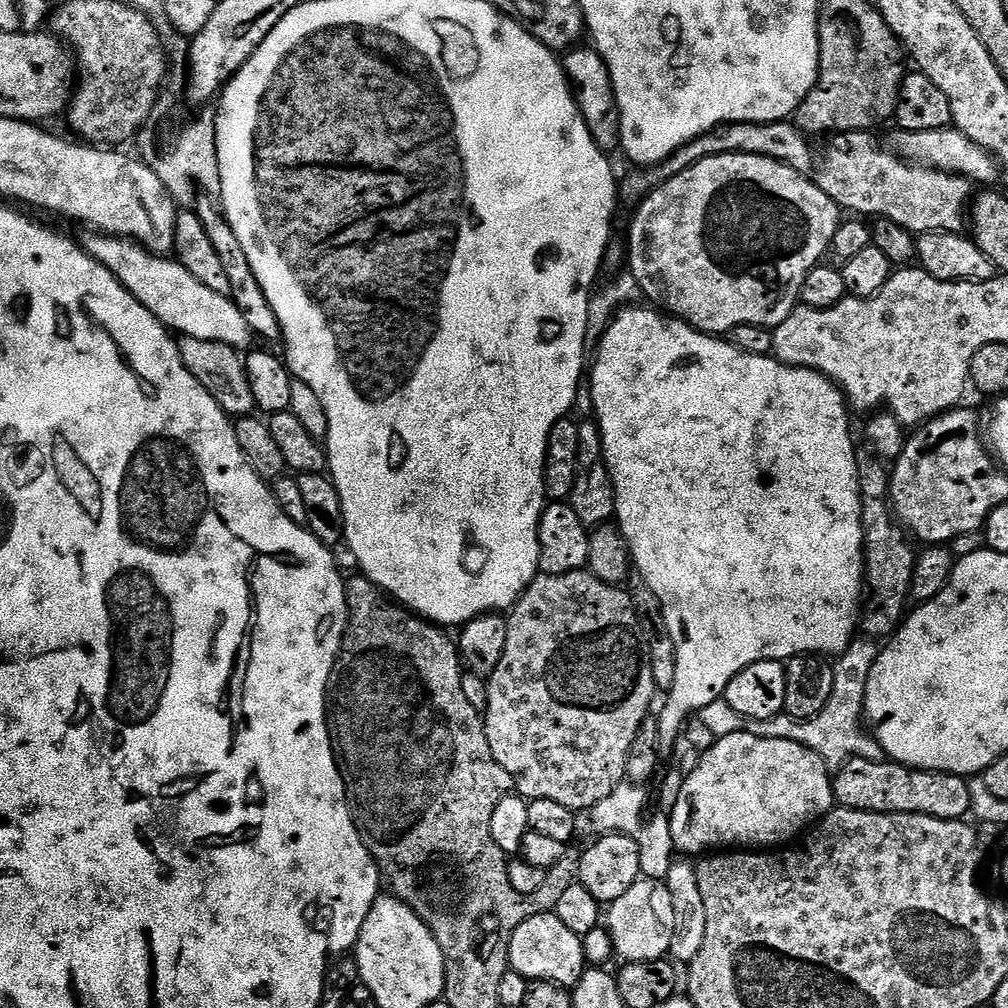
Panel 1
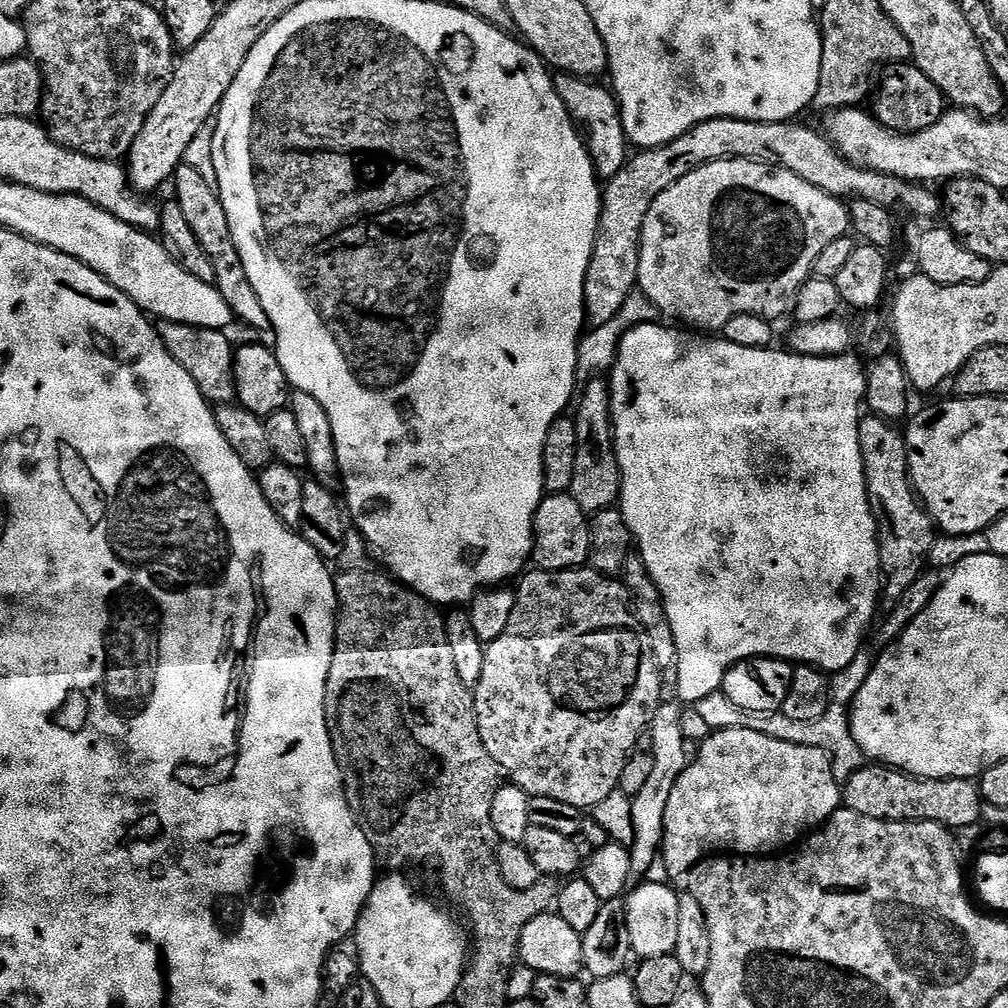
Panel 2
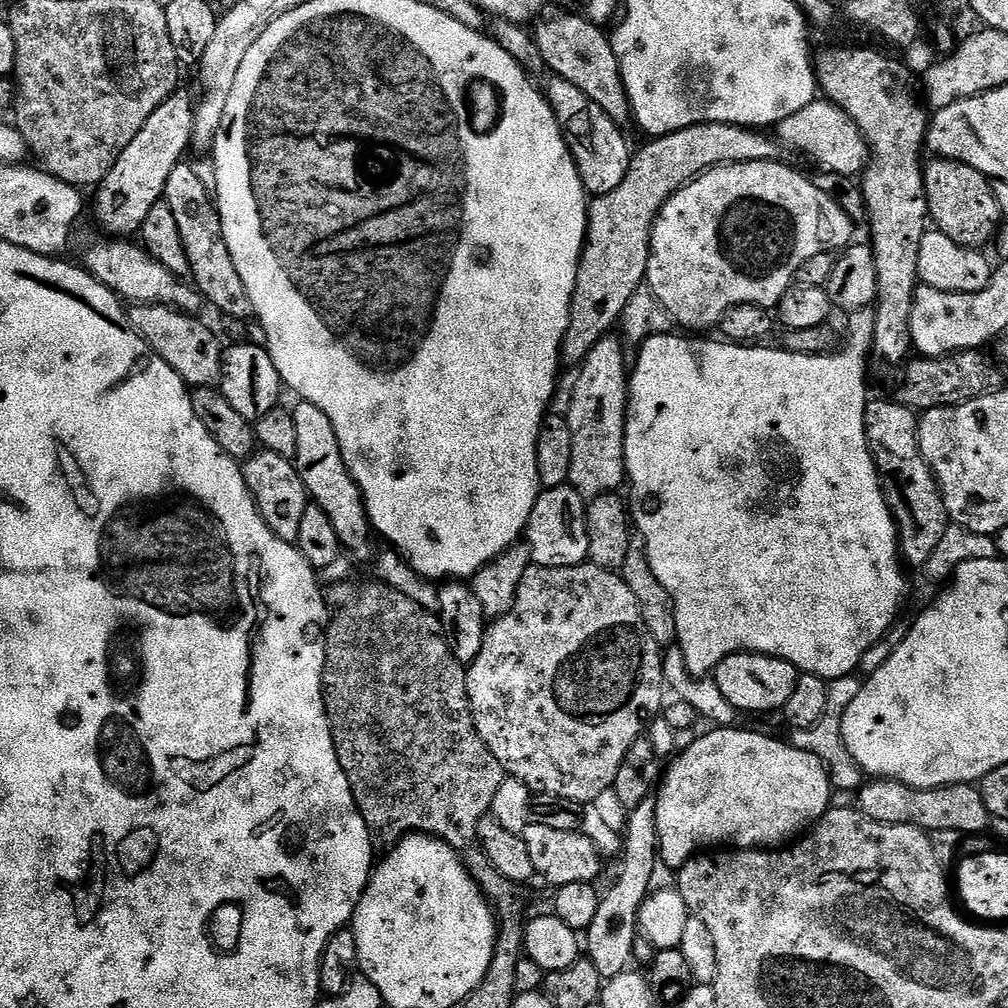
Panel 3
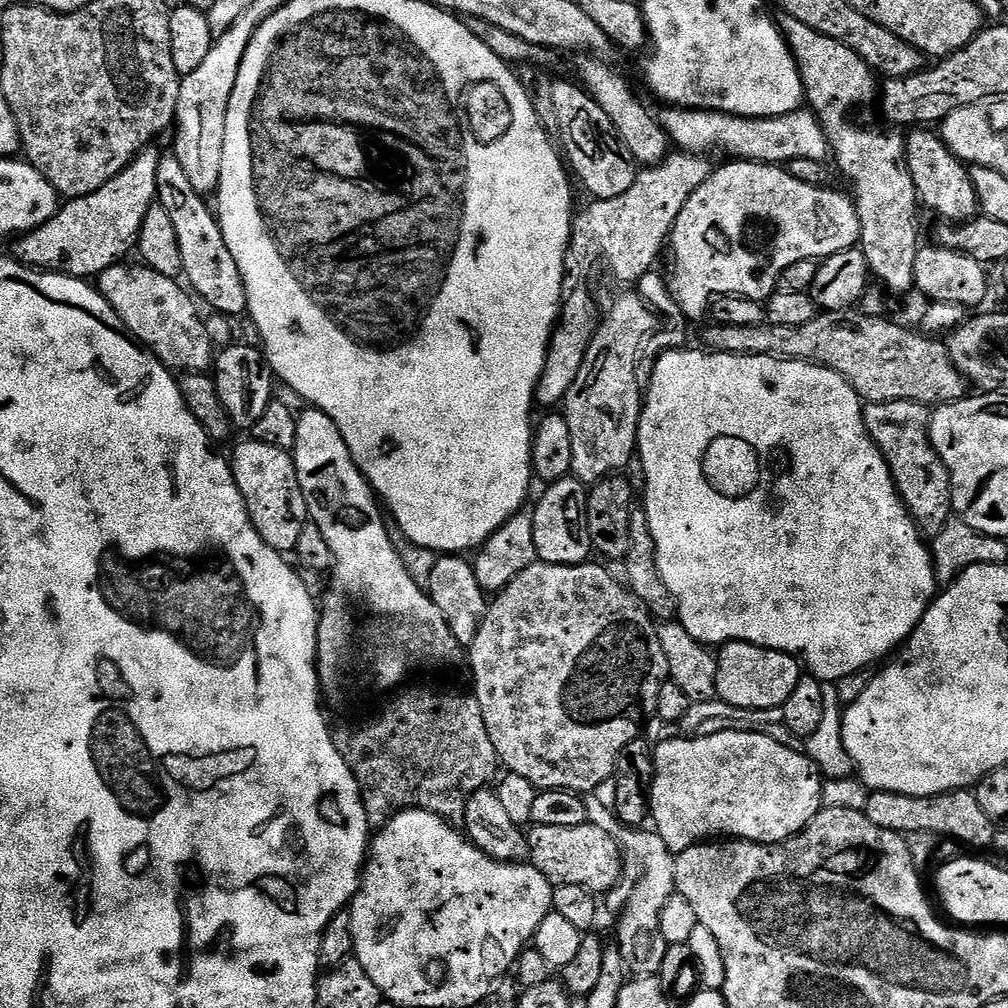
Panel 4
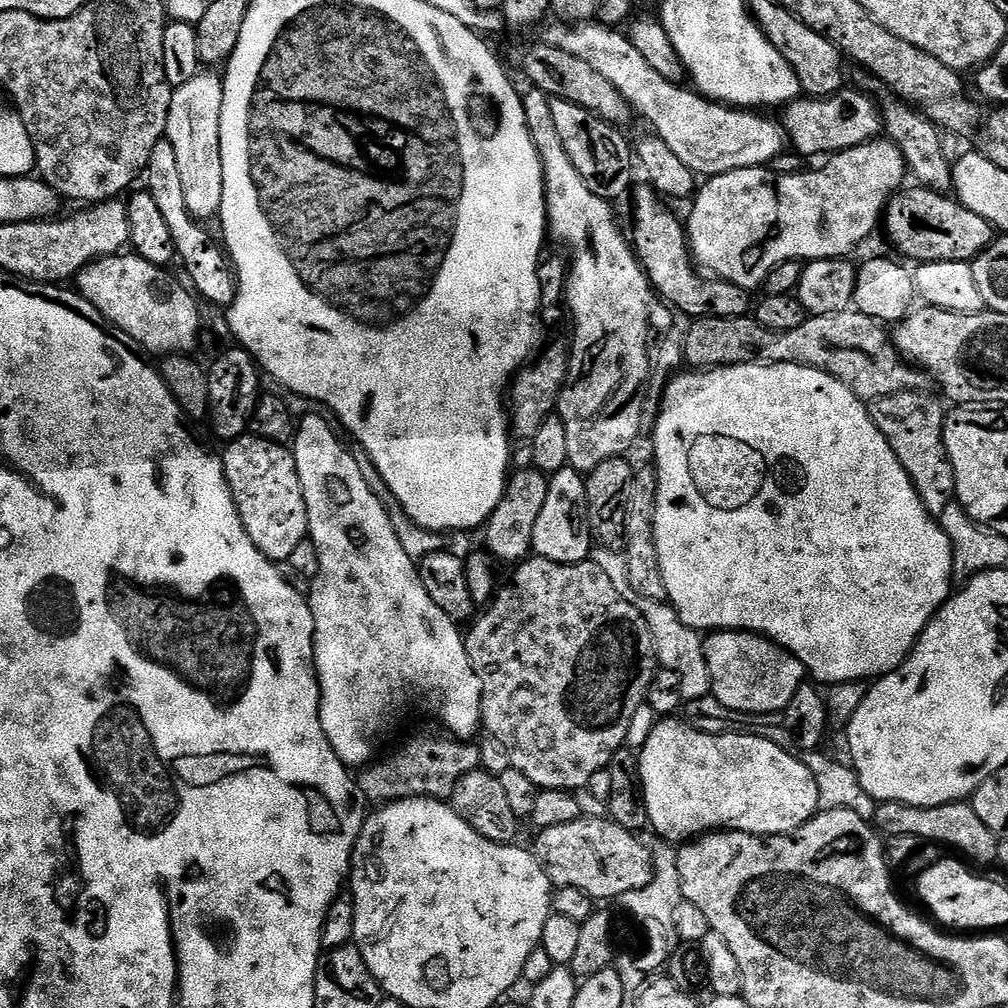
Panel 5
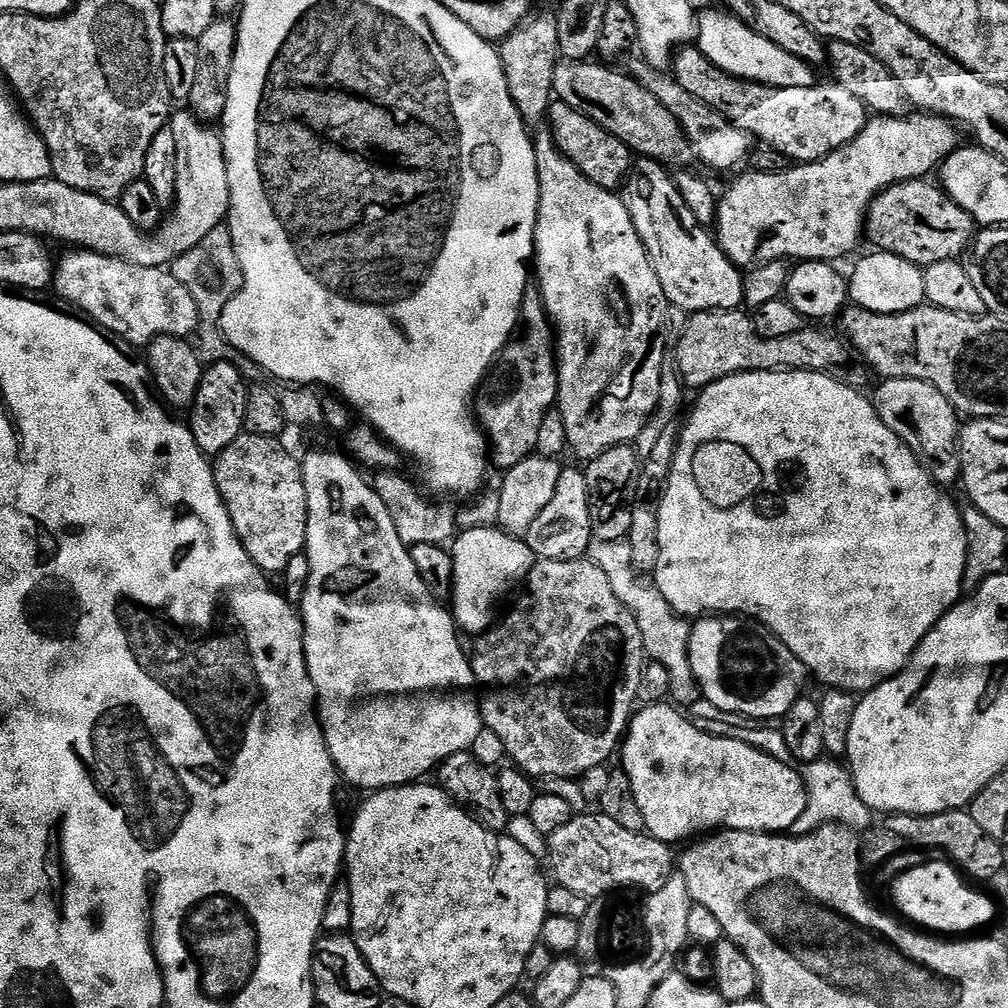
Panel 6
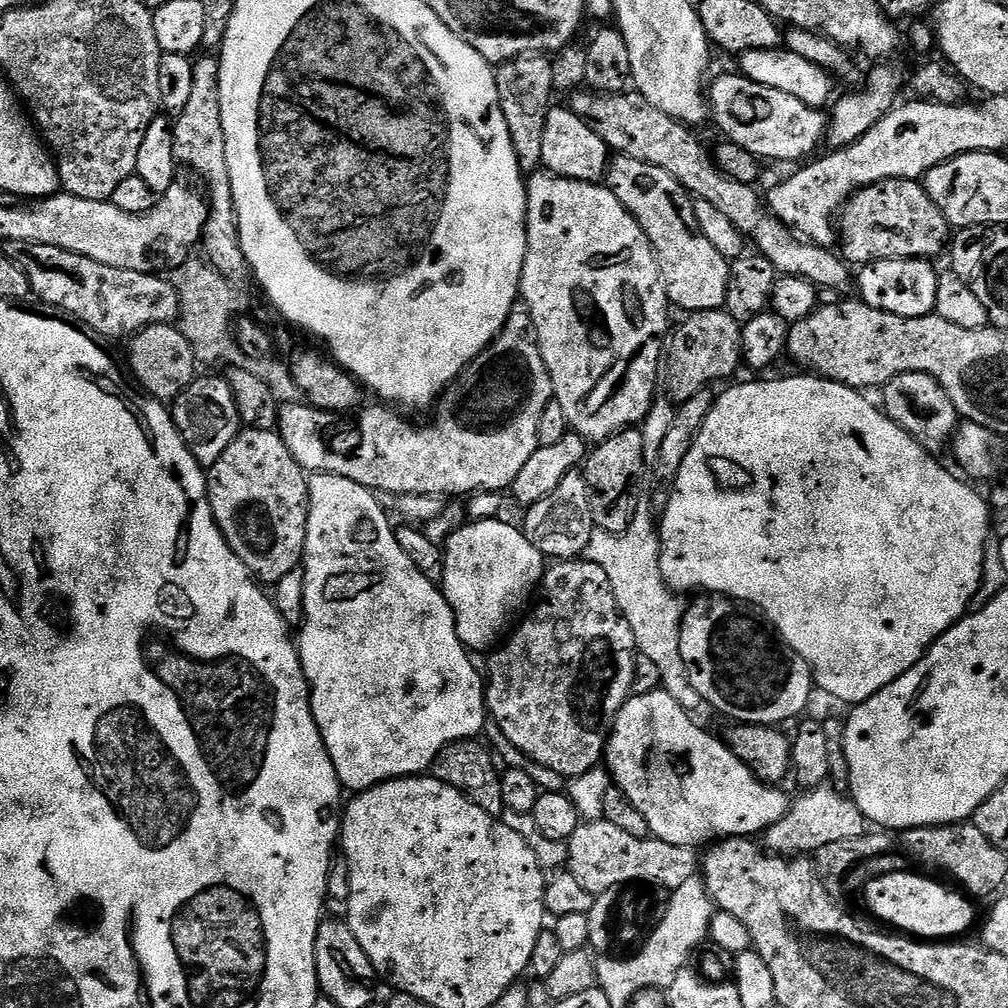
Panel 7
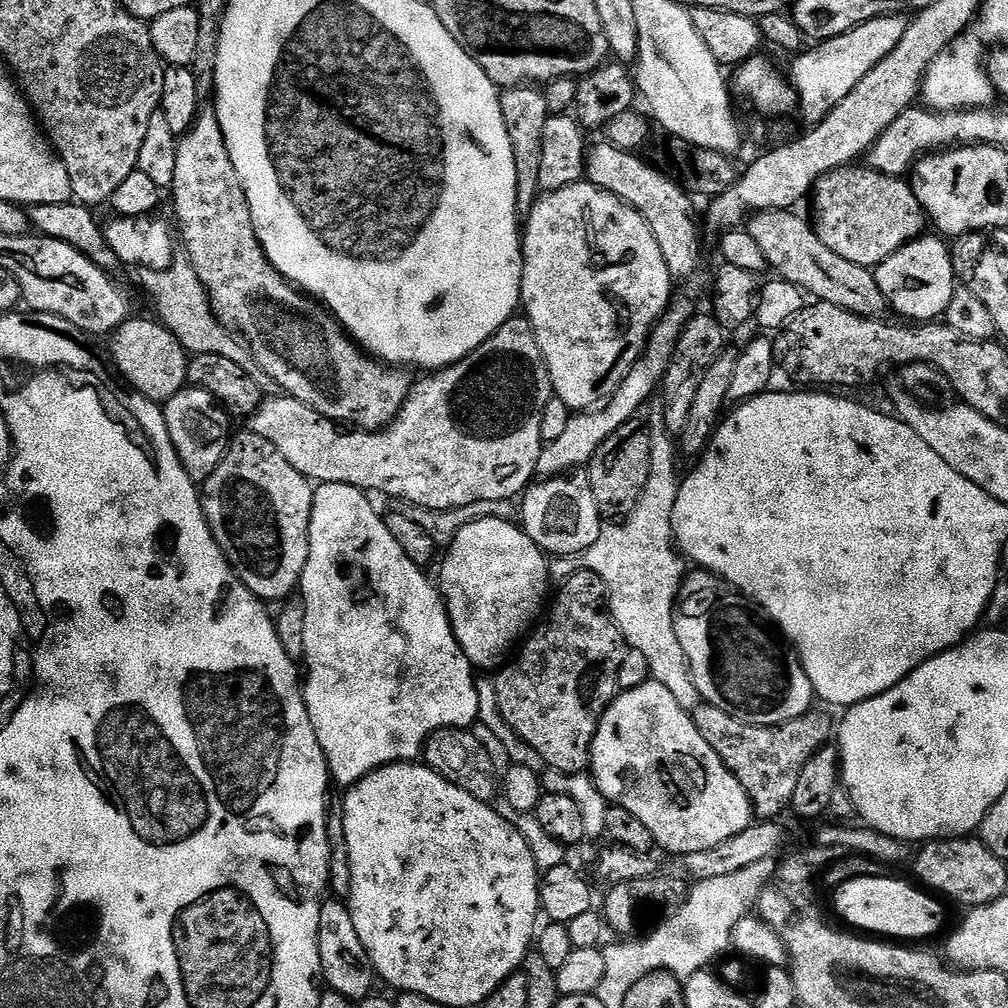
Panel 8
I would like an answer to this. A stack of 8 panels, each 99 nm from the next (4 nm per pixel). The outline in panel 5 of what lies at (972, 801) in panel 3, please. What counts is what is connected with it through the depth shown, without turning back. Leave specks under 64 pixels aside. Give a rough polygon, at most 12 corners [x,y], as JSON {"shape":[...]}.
{"shape":[[968,802],[877,803],[874,827],[997,863],[1001,841]]}

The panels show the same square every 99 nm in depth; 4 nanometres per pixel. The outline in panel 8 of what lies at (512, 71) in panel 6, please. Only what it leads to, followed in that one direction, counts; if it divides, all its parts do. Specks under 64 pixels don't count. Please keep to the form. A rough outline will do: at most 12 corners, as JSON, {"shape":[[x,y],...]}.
{"shape":[[544,88],[500,92],[516,171],[516,214],[538,199]]}

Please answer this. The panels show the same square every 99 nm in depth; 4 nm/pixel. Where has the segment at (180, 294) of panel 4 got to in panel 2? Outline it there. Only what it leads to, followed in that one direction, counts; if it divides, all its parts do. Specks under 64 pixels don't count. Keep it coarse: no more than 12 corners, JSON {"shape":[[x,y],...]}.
{"shape":[[163,321],[166,350],[213,405],[236,400],[234,344]]}

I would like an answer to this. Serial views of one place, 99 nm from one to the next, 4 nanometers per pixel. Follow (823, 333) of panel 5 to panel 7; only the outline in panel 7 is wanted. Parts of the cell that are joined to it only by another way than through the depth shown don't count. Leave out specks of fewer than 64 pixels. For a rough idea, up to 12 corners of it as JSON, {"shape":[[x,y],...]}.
{"shape":[[693,312],[666,344],[677,405],[742,368],[741,325]]}

